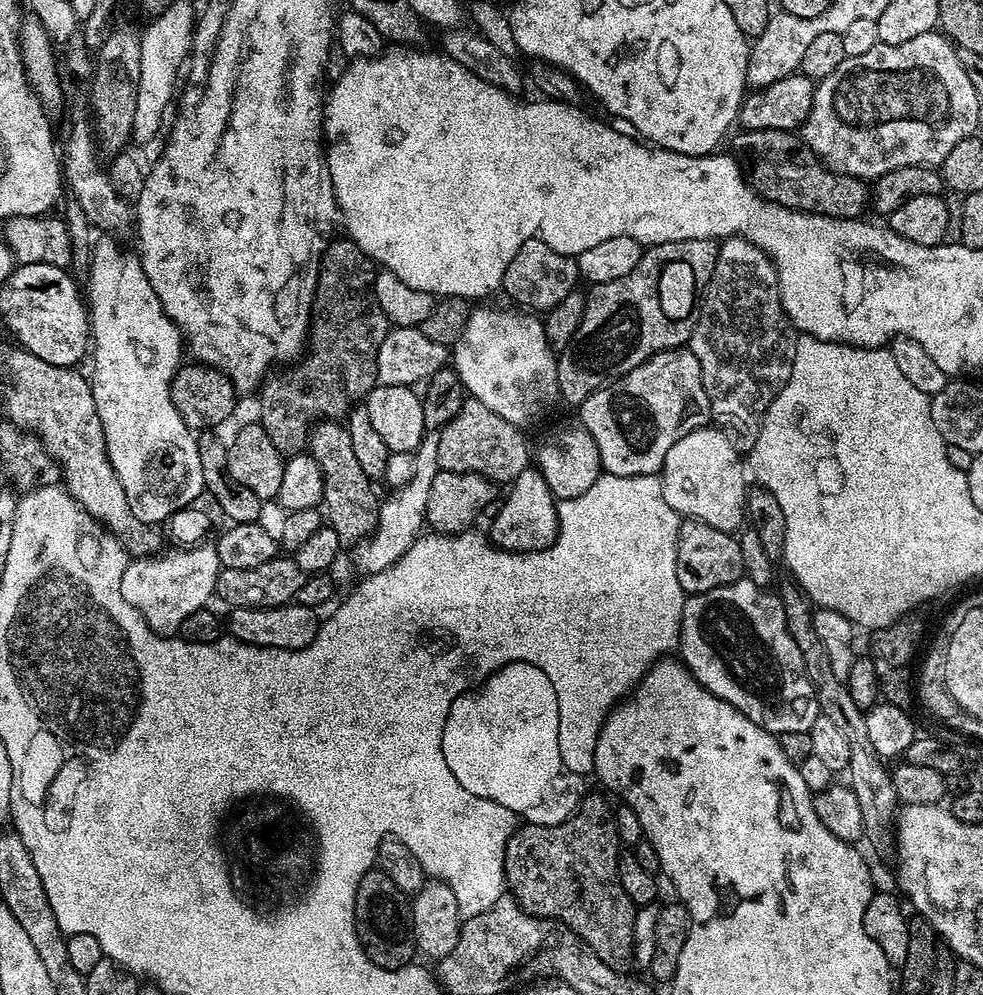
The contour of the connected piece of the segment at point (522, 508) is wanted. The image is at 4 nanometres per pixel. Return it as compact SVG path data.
M530 466L522 470L507 492L508 496L503 497L502 510L490 521L491 543L506 552L540 552L543 548L549 548L560 533L560 519L556 513L558 500L552 495L540 469Z

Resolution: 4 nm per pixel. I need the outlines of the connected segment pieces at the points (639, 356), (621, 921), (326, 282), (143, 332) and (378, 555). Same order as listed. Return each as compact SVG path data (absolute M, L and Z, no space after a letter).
M714 240L657 244L641 255L638 266L626 278L591 285L568 360L556 361L560 400L579 406L590 394L625 376L655 352L687 345L692 336L690 321L698 311L698 284L696 288L696 276L688 268L700 268L701 277L707 278L716 265L717 247Z
M591 796L583 799L573 816L560 825L525 823L517 827L504 851L504 879L507 891L529 915L548 922L557 916L577 936L577 941L585 940L593 948L597 959L616 966L620 956L627 957L631 953L637 905L633 904L626 890L622 890L618 874L622 843L616 829L613 805L608 805L600 796Z
M347 238L329 243L321 253L320 275L316 283L316 297L312 303L306 351L299 363L287 369L288 376L269 375L258 389L258 422L266 430L266 434L270 434L274 446L282 454L303 453L314 422L321 418L332 418L334 406L340 406L340 418L347 417L353 405L359 405L367 397L369 390L376 387L378 350L390 331L386 314L382 314L382 306L378 306L376 273L377 269L371 258Z
M97 239L91 250L91 263L88 265L86 277L88 277L86 307L90 317L90 361L92 360L90 383L94 406L98 410L98 418L102 422L106 454L110 460L110 466L126 494L126 502L130 506L134 518L138 518L143 524L160 526L168 521L175 512L182 510L190 502L194 502L194 498L198 498L201 492L205 491L204 479L202 478L202 462L198 459L198 446L196 445L197 433L188 428L186 422L182 420L182 415L175 409L174 402L171 401L171 382L182 365L182 359L180 359L182 337L176 323L166 314L158 294L154 294L154 286L150 286L150 282L140 265L140 257L135 251L123 252L114 241Z
M435 439L423 440L414 453L414 459L416 465L410 482L406 482L406 486L395 489L391 493L392 497L385 504L383 501L379 505L376 513L376 529L373 530L371 536L365 536L359 544L355 545L356 568L358 571L364 572L360 574L365 577L374 576L382 570L394 566L394 562L398 562L398 558L402 558L402 554L406 554L406 550L410 550L416 537L421 535L423 528L420 527L425 527L426 502L430 498L430 482L434 482L438 471L436 467L438 446Z

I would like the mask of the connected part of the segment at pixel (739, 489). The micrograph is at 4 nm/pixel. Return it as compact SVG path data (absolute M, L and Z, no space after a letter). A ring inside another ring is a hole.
M705 426L686 434L686 438L678 438L674 446L670 446L670 454L666 454L664 467L659 473L660 485L666 506L675 510L681 518L688 517L700 520L706 526L714 526L714 530L722 530L733 534L739 533L746 524L746 501L749 485L746 480L746 468L742 463L741 453L715 426Z

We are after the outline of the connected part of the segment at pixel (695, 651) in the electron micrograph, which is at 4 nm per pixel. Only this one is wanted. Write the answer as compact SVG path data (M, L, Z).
M747 578L718 590L689 595L685 599L680 619L678 656L689 674L703 688L710 690L710 694L730 702L730 706L746 714L750 722L762 726L767 732L809 733L814 720L821 714L814 686L807 677L802 653L787 628L782 600L775 591L772 593L768 588L760 588Z

